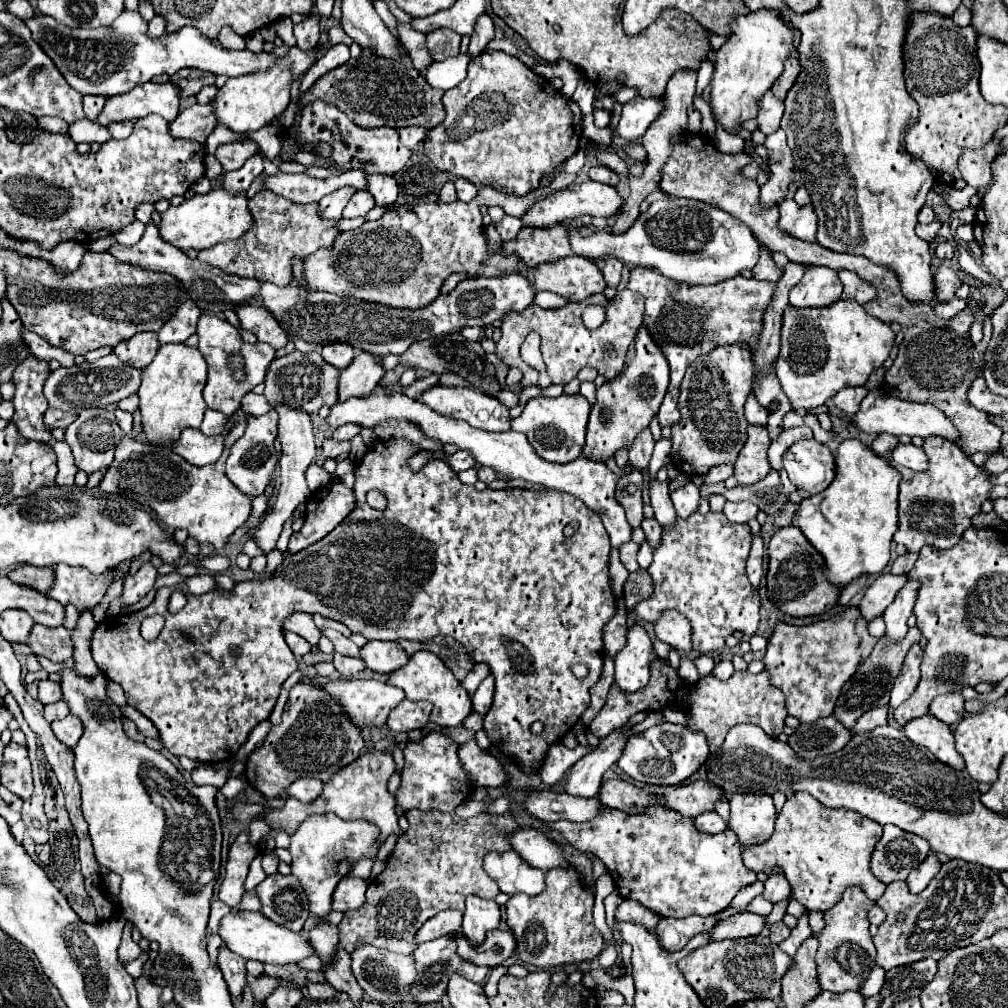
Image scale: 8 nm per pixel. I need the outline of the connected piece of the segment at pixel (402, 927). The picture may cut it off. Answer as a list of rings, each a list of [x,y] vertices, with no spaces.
[[[412,810],[406,814],[410,828],[406,834],[396,842],[394,852],[390,854],[384,872],[370,882],[366,890],[366,902],[358,910],[344,912],[342,922],[338,924],[340,934],[340,946],[346,952],[352,952],[360,944],[372,944],[378,948],[388,948],[398,954],[410,954],[414,952],[414,934],[418,928],[436,916],[442,910],[448,908],[460,908],[464,912],[464,900],[468,894],[478,894],[482,898],[494,900],[500,892],[496,882],[484,872],[482,860],[488,852],[506,852],[510,850],[510,844],[506,840],[498,840],[494,832],[490,832],[490,824],[486,824],[486,816],[478,814],[476,818],[458,818],[456,814],[444,814],[444,812],[418,812]]]

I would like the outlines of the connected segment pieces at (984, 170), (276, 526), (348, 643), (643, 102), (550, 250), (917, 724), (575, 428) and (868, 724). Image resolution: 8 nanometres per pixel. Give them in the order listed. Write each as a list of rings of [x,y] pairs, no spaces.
[[[998,142],[986,144],[986,148],[980,148],[978,152],[964,152],[962,160],[958,162],[958,168],[962,172],[962,178],[968,182],[972,188],[986,186],[992,180],[992,170],[990,164],[996,158],[998,152]]]
[[[276,408],[276,412],[280,414],[278,420],[278,438],[282,442],[282,456],[280,456],[280,490],[278,490],[278,498],[272,506],[272,514],[268,514],[260,526],[260,530],[254,534],[256,544],[264,550],[270,552],[276,546],[276,540],[282,532],[282,524],[292,516],[294,508],[302,502],[308,500],[310,490],[306,486],[304,480],[304,472],[308,468],[308,464],[314,460],[316,456],[316,446],[314,446],[314,436],[312,436],[312,424],[310,424],[310,416],[306,412],[298,412],[292,408]]]
[[[324,628],[322,634],[324,634],[326,638],[330,638],[330,642],[334,644],[334,650],[336,650],[336,652],[346,654],[346,656],[360,656],[358,646],[356,646],[350,638],[342,636],[340,632],[336,632],[336,630],[332,630],[332,628]]]
[[[634,98],[622,106],[622,116],[616,128],[616,134],[628,142],[634,142],[644,136],[646,128],[654,122],[654,116],[662,112],[662,100]]]
[[[554,224],[550,228],[522,228],[522,232],[510,240],[504,242],[506,254],[516,254],[526,264],[540,264],[558,260],[564,256],[574,256],[574,250],[570,246],[568,238],[570,224]]]
[[[932,714],[908,720],[904,724],[904,734],[914,740],[914,744],[926,746],[944,764],[950,764],[956,770],[964,770],[964,760],[954,746],[954,734],[950,726]]]
[[[560,394],[558,398],[536,396],[526,402],[524,412],[512,420],[512,430],[528,436],[530,444],[548,462],[570,462],[576,460],[584,446],[586,424],[590,414],[590,402],[582,394]]]
[[[872,708],[868,712],[862,714],[862,718],[856,722],[856,726],[850,730],[852,736],[860,734],[860,732],[870,732],[878,726],[886,724],[886,716],[888,716],[888,708]]]

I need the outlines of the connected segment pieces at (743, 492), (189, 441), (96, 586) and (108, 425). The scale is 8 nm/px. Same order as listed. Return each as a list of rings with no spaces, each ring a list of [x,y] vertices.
[[[772,470],[764,480],[750,484],[746,488],[724,488],[724,484],[712,484],[710,488],[700,488],[702,496],[708,498],[710,494],[722,494],[726,500],[730,502],[740,502],[740,500],[750,500],[754,502],[762,512],[766,514],[774,514],[780,512],[782,506],[788,502],[786,494],[782,492],[782,482],[780,482],[780,474],[776,470]]]
[[[184,428],[180,438],[168,448],[172,448],[194,466],[216,464],[224,452],[224,436],[204,436],[196,428]]]
[[[56,564],[54,566],[54,582],[48,588],[46,596],[58,600],[62,606],[74,604],[80,612],[96,606],[106,590],[112,584],[112,570],[104,574],[92,574],[82,566]]]
[[[90,408],[88,412],[80,412],[78,418],[66,428],[66,434],[64,434],[64,440],[72,448],[76,466],[80,470],[84,470],[86,474],[108,468],[112,464],[112,460],[114,460],[114,444],[118,444],[120,438],[122,438],[122,430],[118,428],[114,412],[108,412],[104,408],[102,410]]]

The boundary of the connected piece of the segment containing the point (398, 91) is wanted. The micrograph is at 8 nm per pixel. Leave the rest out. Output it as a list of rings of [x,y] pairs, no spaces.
[[[362,52],[360,58],[350,58],[346,64],[330,70],[314,82],[314,86],[300,96],[298,108],[310,100],[326,100],[338,106],[350,120],[362,124],[364,128],[372,126],[422,126],[426,130],[442,124],[446,110],[442,106],[444,90],[432,88],[426,78],[410,62],[394,62],[368,52]]]

